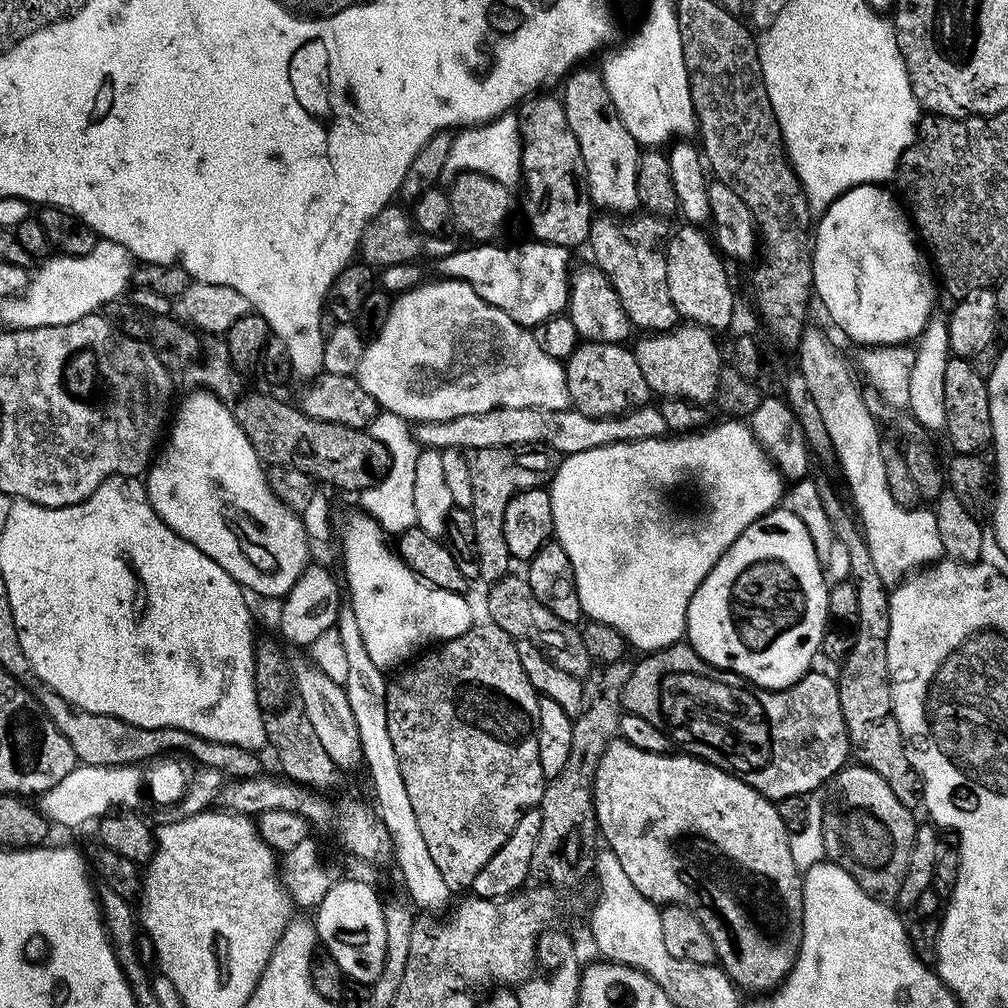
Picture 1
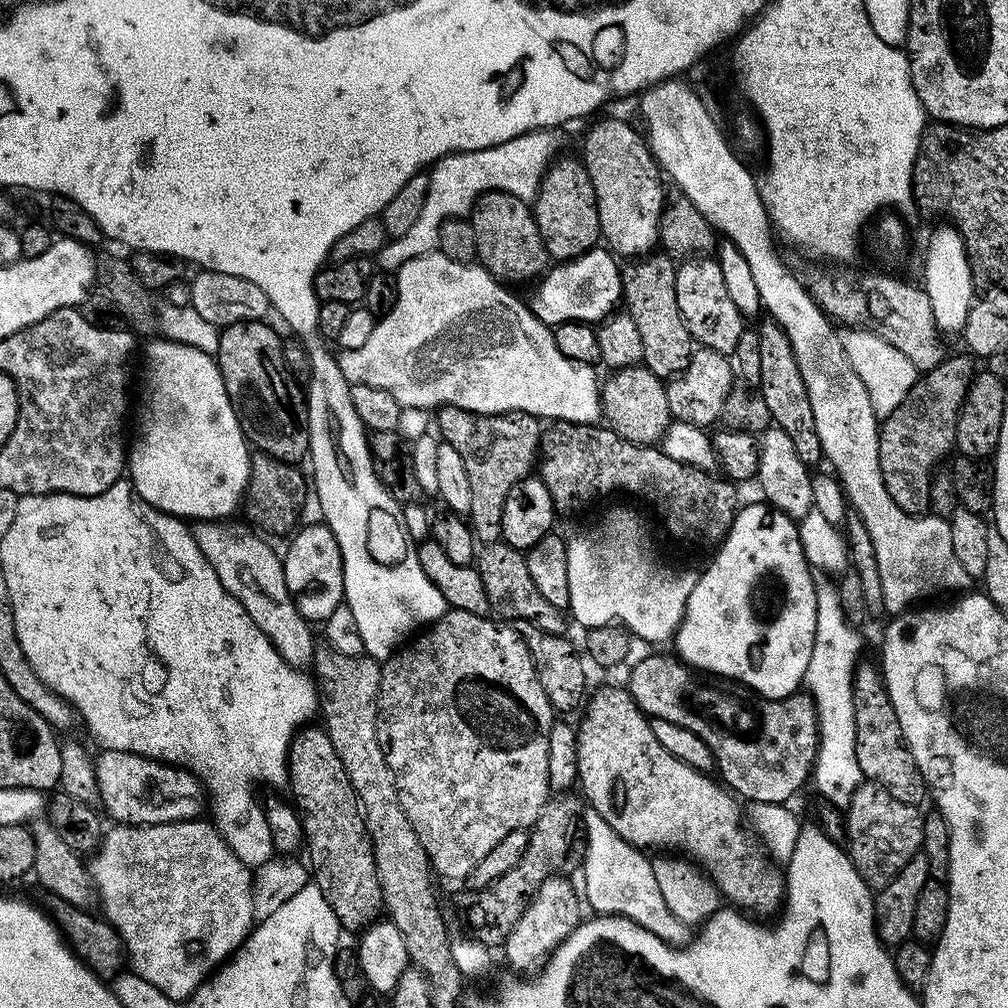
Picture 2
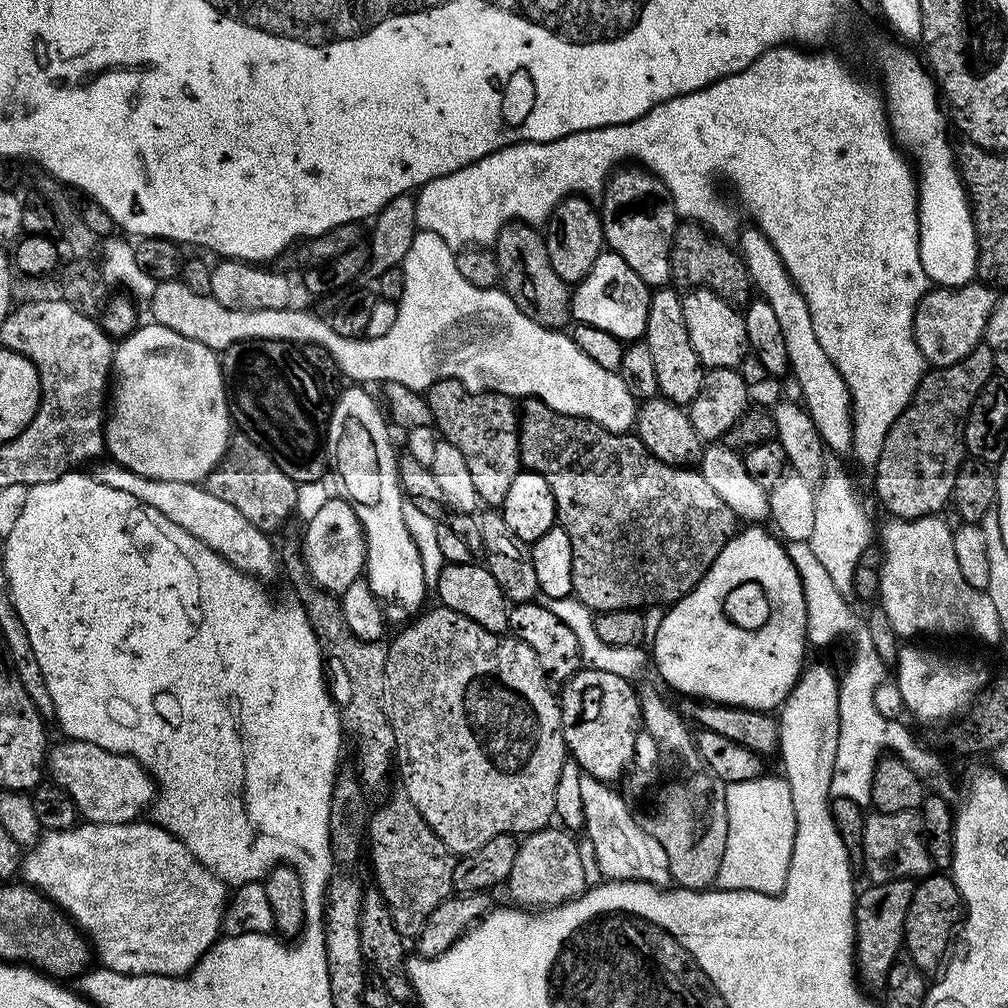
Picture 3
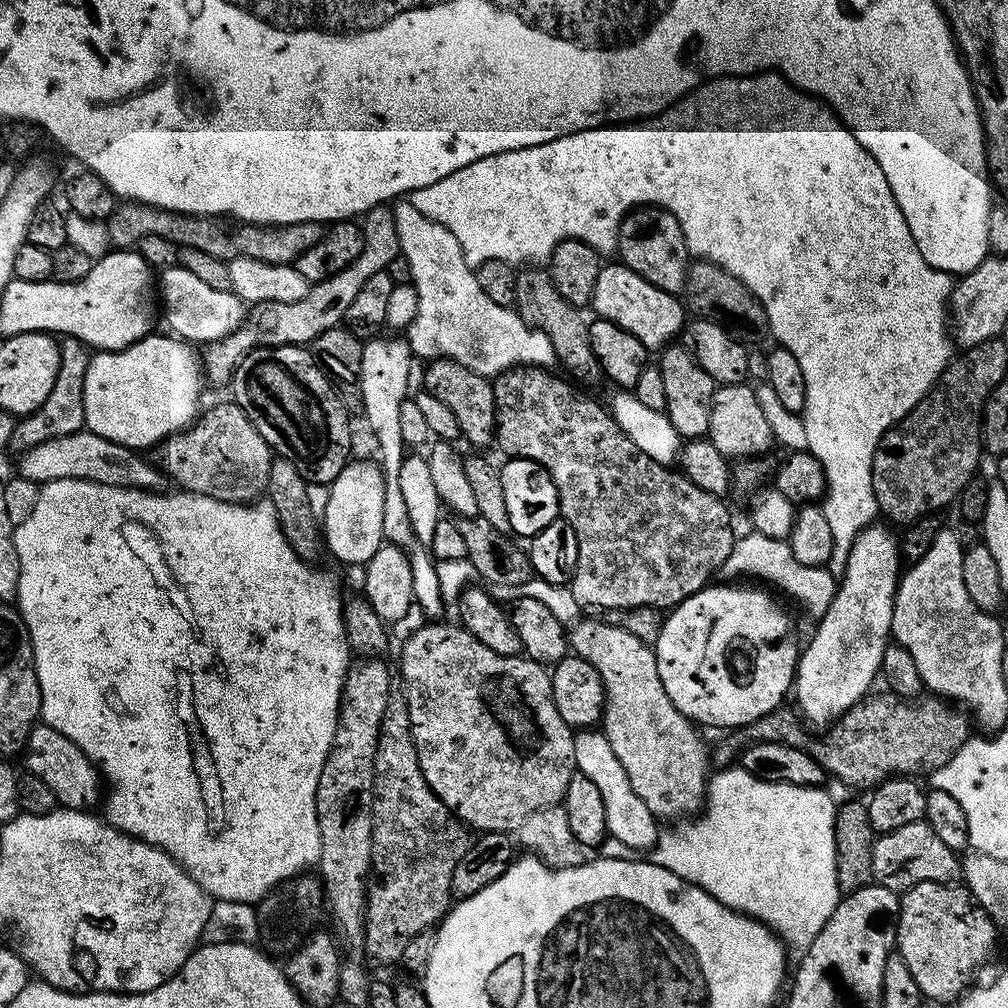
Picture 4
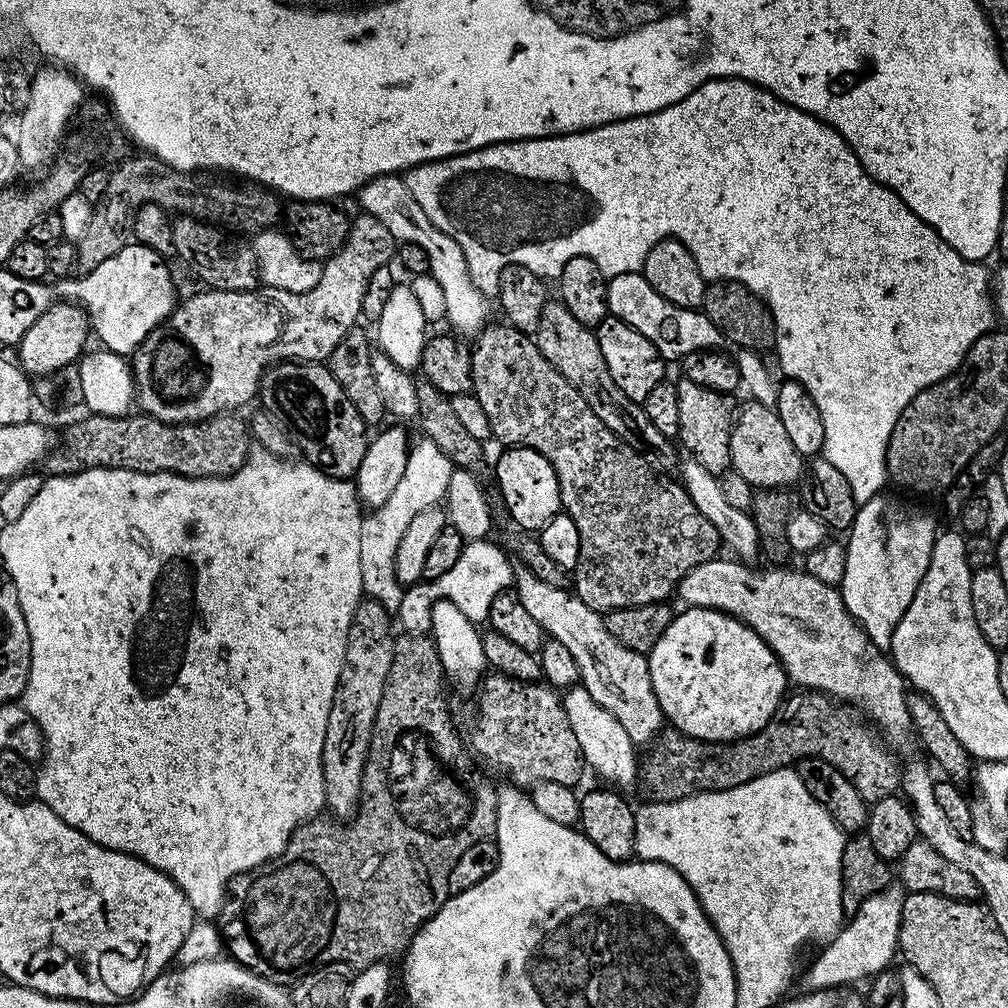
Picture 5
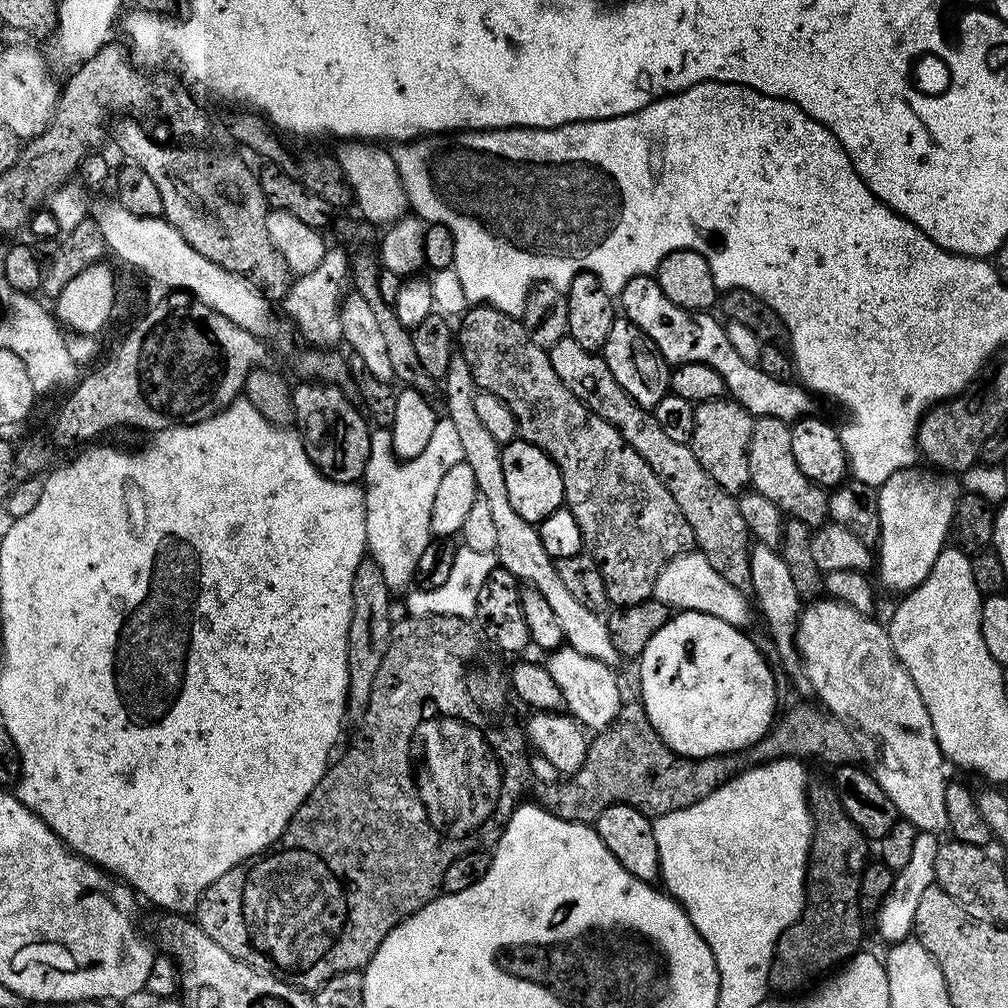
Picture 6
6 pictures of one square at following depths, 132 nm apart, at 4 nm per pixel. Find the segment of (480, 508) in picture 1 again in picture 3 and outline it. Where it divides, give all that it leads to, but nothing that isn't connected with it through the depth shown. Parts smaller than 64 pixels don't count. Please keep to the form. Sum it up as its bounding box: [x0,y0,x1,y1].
[426,380,522,506]

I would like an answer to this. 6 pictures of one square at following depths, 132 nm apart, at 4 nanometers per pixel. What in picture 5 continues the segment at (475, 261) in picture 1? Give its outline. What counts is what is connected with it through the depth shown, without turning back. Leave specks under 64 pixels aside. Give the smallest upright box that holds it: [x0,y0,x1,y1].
[608,272,722,362]

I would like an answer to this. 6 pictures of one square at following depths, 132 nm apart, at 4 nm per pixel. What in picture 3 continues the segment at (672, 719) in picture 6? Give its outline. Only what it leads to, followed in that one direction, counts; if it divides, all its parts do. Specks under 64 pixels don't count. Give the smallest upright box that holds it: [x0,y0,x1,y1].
[650,526,808,710]

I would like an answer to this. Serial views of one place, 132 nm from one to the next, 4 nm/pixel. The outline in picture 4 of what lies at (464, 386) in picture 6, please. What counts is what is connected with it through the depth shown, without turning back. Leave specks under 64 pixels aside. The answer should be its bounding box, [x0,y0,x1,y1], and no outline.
[570,620,710,821]

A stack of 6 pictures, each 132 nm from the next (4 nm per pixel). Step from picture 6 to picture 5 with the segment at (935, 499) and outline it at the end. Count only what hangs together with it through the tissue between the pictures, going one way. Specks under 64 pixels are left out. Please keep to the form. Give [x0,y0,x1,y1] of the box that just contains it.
[838,494,938,650]

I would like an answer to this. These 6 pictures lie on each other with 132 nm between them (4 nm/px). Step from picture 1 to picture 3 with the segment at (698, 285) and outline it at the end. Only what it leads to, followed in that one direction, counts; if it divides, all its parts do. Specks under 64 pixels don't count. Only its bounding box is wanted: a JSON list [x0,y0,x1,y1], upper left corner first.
[681,288,749,369]

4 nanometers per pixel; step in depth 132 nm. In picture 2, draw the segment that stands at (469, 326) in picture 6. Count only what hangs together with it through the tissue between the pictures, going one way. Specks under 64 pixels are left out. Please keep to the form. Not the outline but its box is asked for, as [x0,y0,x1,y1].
[538,420,738,546]

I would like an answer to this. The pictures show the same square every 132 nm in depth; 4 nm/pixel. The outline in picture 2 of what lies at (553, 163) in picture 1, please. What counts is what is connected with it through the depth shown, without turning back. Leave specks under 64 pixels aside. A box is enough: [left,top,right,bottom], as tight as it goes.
[534,159,601,261]

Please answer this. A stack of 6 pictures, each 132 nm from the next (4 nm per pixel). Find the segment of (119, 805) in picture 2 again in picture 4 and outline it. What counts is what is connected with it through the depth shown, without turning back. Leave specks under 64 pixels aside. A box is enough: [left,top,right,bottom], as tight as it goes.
[22,722,102,811]

